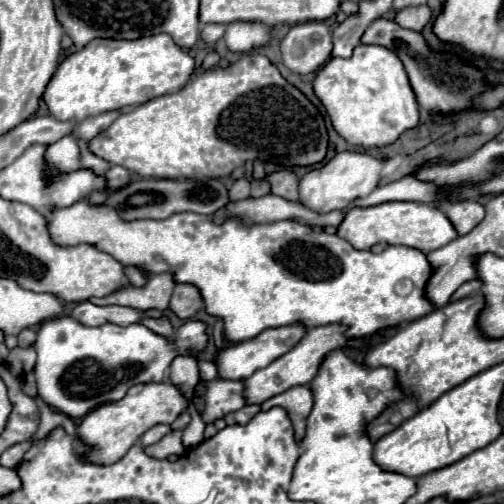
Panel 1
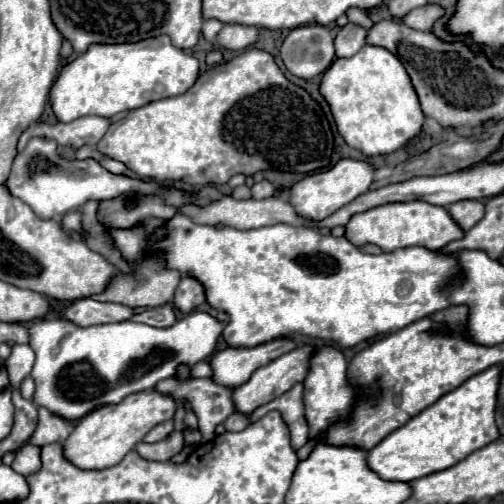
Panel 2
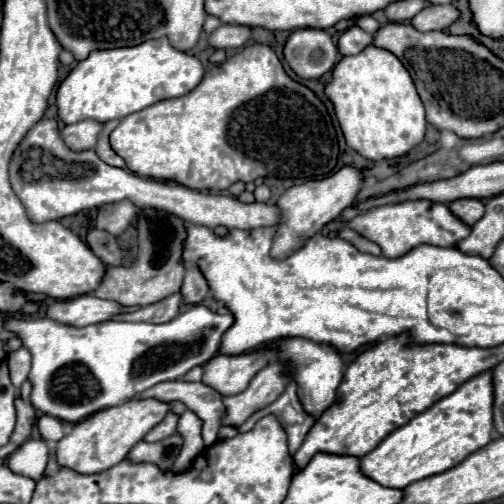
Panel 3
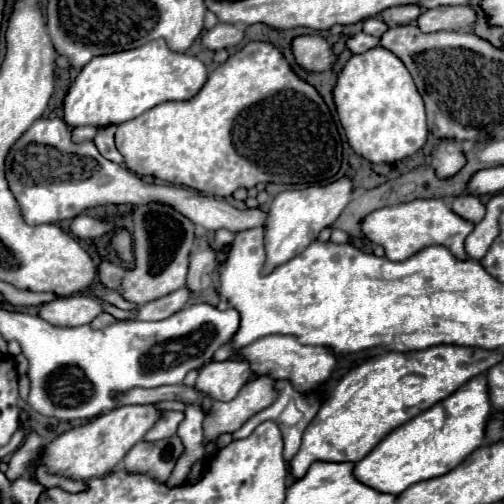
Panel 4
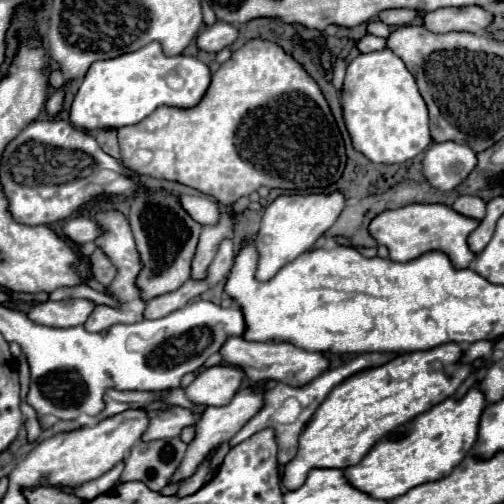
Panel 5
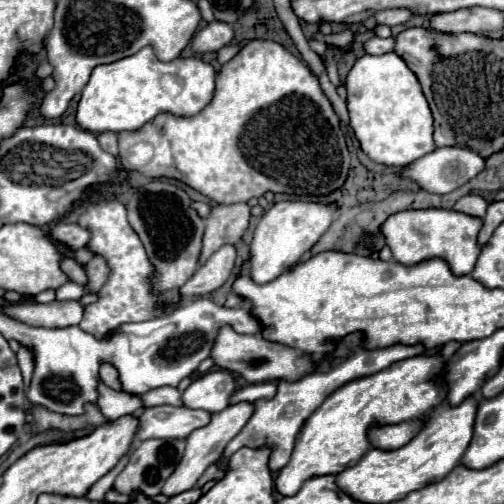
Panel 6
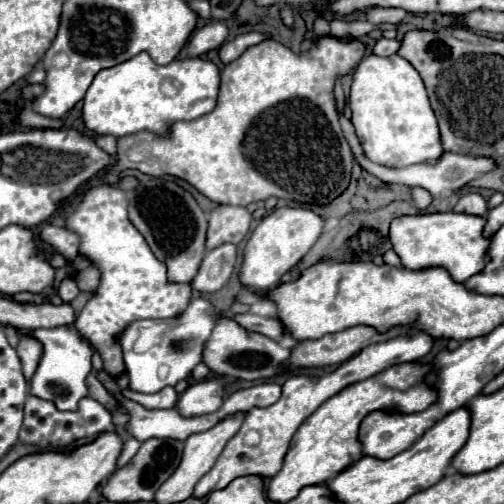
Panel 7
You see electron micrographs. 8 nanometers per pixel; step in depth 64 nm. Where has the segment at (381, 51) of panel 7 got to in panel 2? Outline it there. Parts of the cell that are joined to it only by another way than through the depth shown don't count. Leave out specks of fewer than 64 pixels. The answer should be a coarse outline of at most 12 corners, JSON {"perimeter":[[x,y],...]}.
{"perimeter":[[348,22],[334,38],[336,56],[354,56],[366,28]]}

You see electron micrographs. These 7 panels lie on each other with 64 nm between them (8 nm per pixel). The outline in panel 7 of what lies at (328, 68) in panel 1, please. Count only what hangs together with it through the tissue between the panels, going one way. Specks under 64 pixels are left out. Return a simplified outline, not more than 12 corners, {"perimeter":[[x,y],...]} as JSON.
{"perimeter":[[398,54],[356,66],[350,120],[376,164],[444,152],[424,82]]}

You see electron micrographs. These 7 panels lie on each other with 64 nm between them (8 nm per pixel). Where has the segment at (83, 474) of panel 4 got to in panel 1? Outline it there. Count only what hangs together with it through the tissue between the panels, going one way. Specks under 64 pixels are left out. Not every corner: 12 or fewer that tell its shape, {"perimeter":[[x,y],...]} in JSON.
{"perimeter":[[170,380],[134,384],[94,408],[76,434],[86,460],[114,464],[188,398]]}

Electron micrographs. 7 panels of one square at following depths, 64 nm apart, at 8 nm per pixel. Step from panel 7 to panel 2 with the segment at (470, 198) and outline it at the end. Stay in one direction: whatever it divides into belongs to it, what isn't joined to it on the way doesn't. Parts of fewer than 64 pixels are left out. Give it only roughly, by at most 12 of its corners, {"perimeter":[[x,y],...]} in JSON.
{"perimeter":[[480,200],[454,202],[446,210],[464,232],[484,218]]}

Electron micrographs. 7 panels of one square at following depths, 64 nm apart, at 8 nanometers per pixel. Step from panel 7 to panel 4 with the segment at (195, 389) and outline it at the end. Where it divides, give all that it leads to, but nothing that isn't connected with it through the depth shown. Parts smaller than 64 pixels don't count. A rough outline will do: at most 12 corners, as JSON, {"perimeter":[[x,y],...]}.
{"perimeter":[[248,360],[200,368],[196,388],[232,400],[254,376]]}

